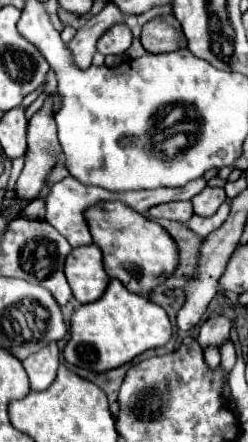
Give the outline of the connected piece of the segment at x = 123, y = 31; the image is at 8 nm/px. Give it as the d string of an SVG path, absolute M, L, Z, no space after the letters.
M118 24L112 26L100 40L98 40L98 52L100 54L124 54L132 44L132 32L128 26Z

